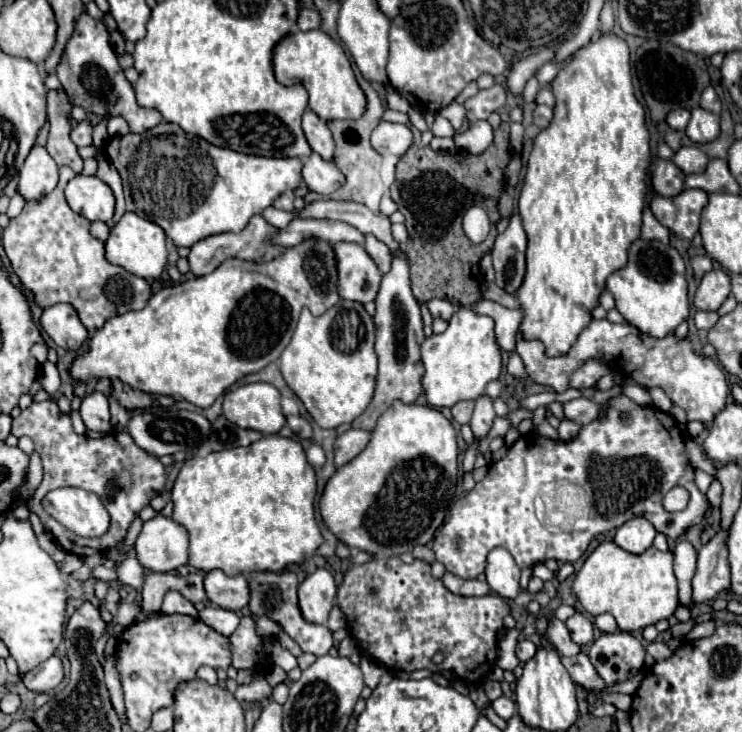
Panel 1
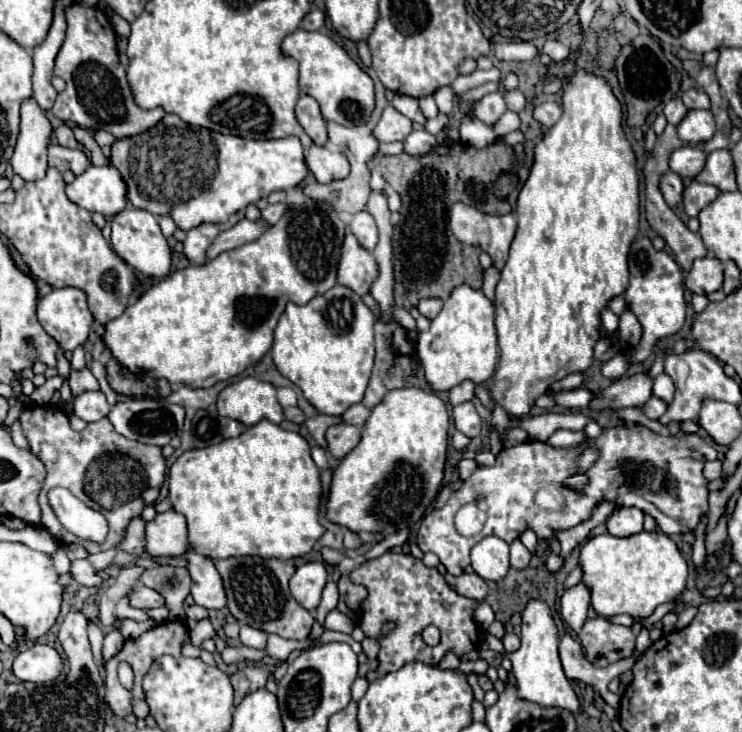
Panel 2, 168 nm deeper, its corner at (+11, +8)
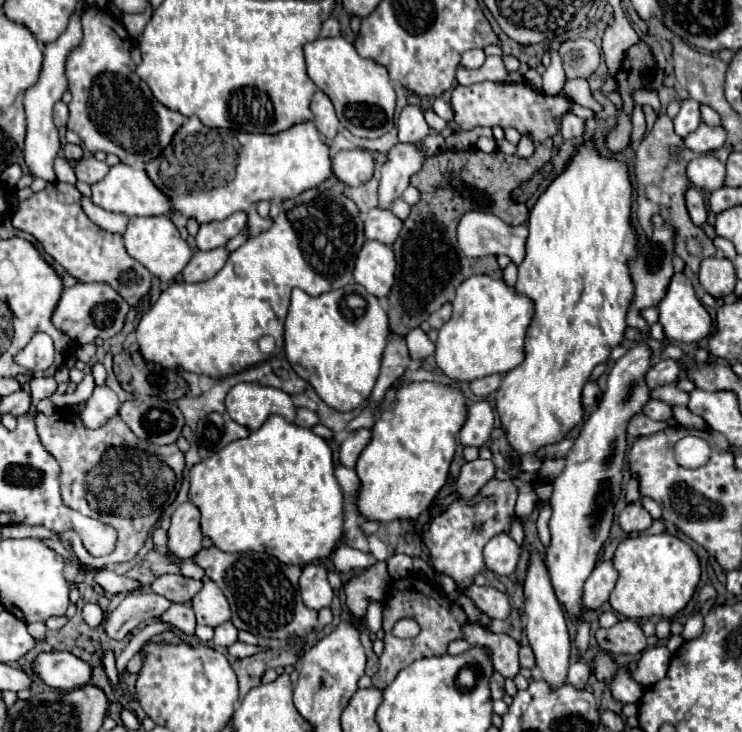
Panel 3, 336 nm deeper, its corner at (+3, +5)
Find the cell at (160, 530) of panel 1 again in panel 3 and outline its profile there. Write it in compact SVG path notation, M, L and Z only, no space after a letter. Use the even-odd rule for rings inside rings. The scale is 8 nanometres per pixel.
M184 502L172 514L172 526L168 530L168 550L184 560L194 558L202 548L200 512L192 502Z

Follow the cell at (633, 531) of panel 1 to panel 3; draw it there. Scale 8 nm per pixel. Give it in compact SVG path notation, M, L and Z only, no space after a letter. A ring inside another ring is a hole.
M632 502L628 504L620 516L618 516L618 522L620 522L620 528L626 532L626 534L632 534L632 532L644 532L652 526L652 518L650 514L646 512L646 508L638 502Z

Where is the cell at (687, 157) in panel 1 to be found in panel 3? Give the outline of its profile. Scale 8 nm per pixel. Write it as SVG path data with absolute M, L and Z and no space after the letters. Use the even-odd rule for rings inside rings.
M700 154L686 166L688 180L692 186L702 190L716 190L724 184L724 164L712 154Z

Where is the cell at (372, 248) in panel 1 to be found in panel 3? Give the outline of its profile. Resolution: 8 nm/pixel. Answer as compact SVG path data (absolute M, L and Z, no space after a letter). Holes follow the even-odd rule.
M372 208L364 216L364 234L368 240L376 240L390 246L398 238L400 228L402 228L402 222L390 210Z

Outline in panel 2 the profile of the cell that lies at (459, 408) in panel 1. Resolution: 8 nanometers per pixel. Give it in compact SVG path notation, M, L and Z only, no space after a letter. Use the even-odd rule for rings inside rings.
M464 381L456 387L452 387L450 389L450 403L458 405L458 403L464 403L464 401L470 401L474 397L474 387L476 387L474 381Z

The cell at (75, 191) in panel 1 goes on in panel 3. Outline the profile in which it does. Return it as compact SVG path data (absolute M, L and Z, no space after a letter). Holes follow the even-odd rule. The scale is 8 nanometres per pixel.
M128 164L112 166L104 180L92 184L90 200L108 212L122 212L126 216L156 216L166 214L170 210L168 200L164 200L164 194L148 180L146 172L142 168L132 168Z

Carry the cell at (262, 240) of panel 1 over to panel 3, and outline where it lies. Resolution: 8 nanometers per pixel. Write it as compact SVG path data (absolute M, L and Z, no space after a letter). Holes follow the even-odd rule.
M236 212L232 216L228 216L222 222L208 222L202 224L198 234L196 234L196 246L200 252L208 252L214 250L218 246L224 246L230 238L234 238L242 226L246 224L248 214L246 212Z

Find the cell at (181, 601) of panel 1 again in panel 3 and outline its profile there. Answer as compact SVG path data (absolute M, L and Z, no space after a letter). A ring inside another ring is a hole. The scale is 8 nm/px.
M136 592L122 600L122 604L108 616L106 634L114 640L122 640L140 622L162 616L170 608L164 596L154 592Z

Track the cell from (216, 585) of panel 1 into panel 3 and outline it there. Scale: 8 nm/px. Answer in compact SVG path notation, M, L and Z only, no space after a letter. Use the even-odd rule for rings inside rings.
M204 578L202 590L192 598L192 608L196 612L196 622L206 626L218 626L230 620L230 606L224 592L218 588L216 582Z

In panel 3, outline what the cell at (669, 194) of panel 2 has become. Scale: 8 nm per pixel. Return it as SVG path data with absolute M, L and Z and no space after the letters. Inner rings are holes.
M690 186L690 188L686 190L686 196L684 196L684 198L686 198L686 208L688 208L688 214L690 214L692 222L694 222L696 226L704 224L704 220L706 220L706 216L708 216L708 210L706 210L706 206L704 206L704 198L702 198L700 190L694 188L694 186Z

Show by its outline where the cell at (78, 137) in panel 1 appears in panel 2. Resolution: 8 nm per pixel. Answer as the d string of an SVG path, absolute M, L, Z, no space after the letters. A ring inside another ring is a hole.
M60 125L60 127L56 129L56 139L58 139L58 143L60 143L62 147L68 147L68 149L78 149L78 141L74 139L72 129L70 129L68 125Z

